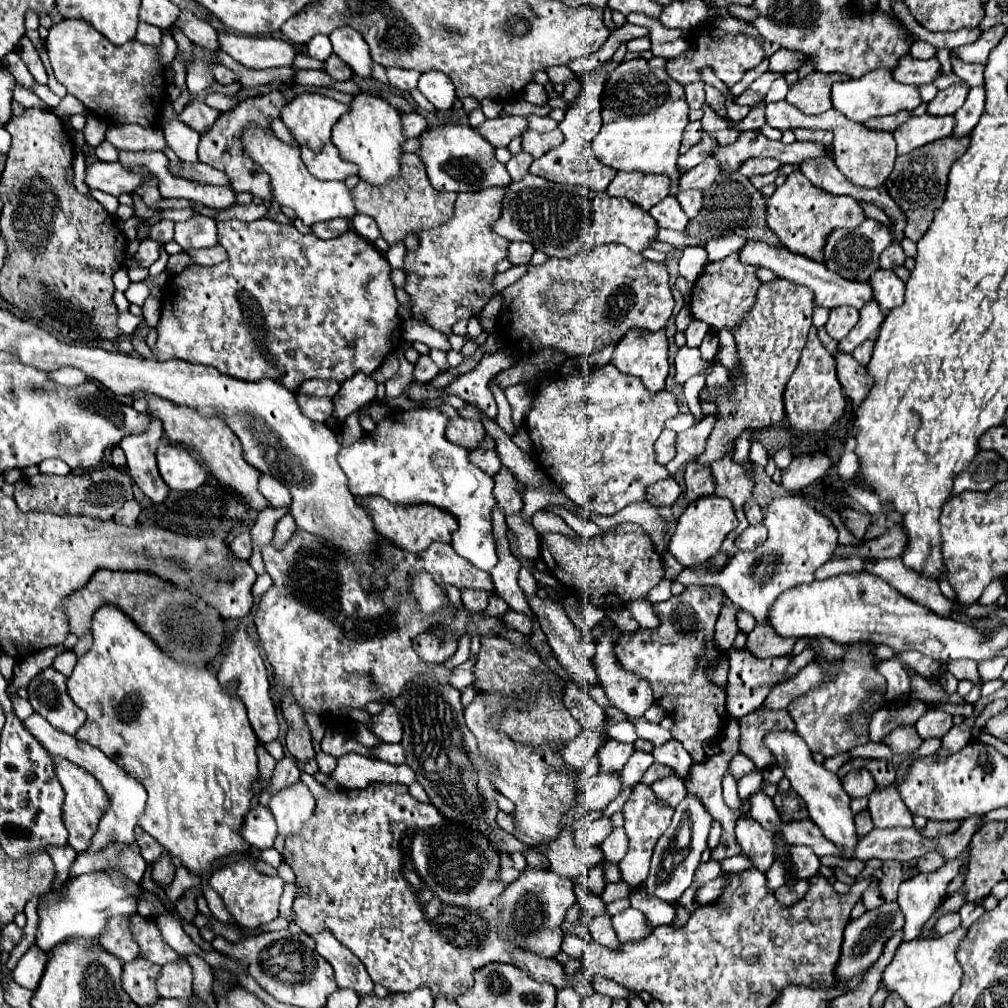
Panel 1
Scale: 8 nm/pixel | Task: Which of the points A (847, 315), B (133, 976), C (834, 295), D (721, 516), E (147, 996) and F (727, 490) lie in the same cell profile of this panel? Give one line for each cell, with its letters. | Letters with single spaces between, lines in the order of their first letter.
A
B E
C
D
F

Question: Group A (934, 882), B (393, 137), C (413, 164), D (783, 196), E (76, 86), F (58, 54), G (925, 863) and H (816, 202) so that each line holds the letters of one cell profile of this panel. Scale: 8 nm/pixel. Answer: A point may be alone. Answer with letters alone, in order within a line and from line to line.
A
B
C
D H
E F
G

